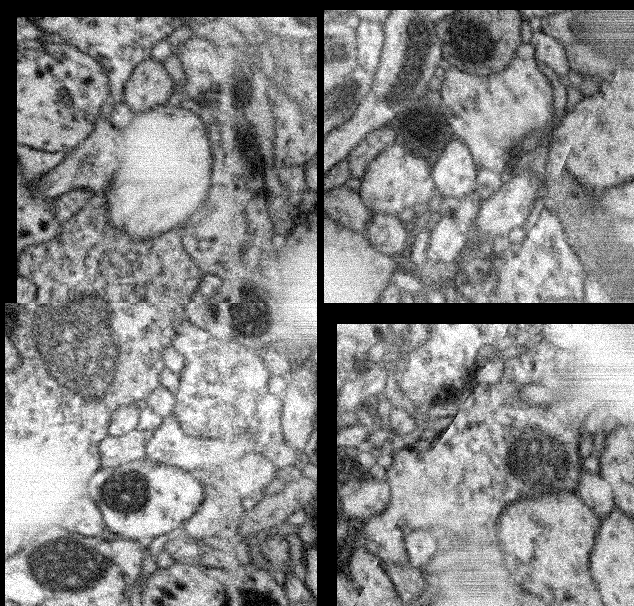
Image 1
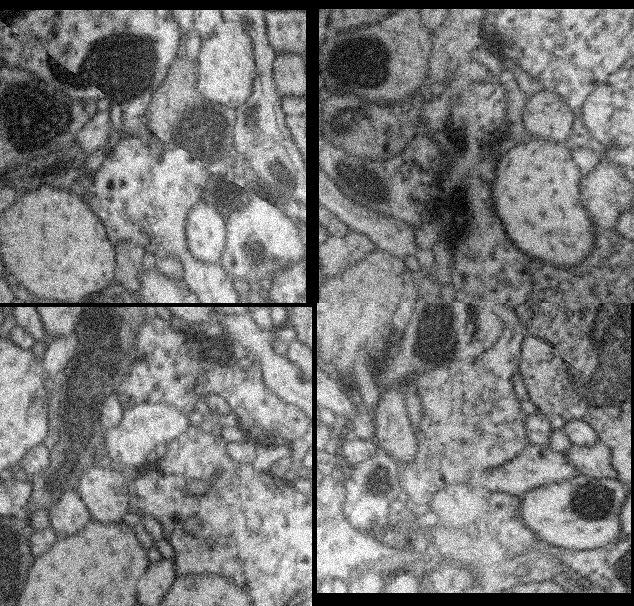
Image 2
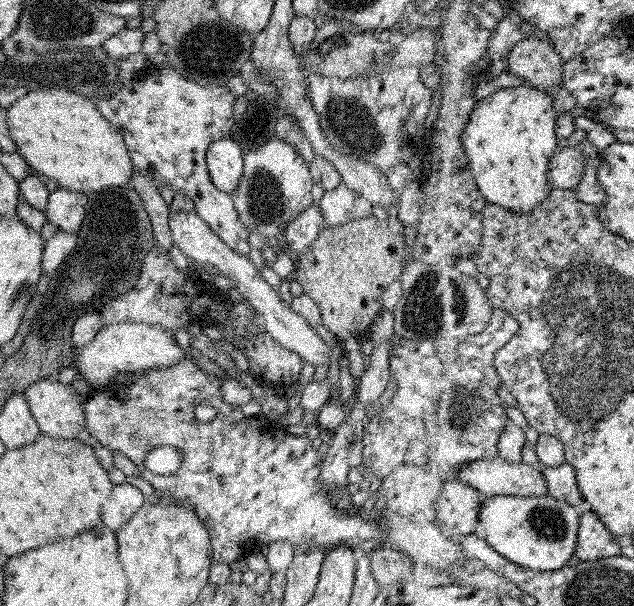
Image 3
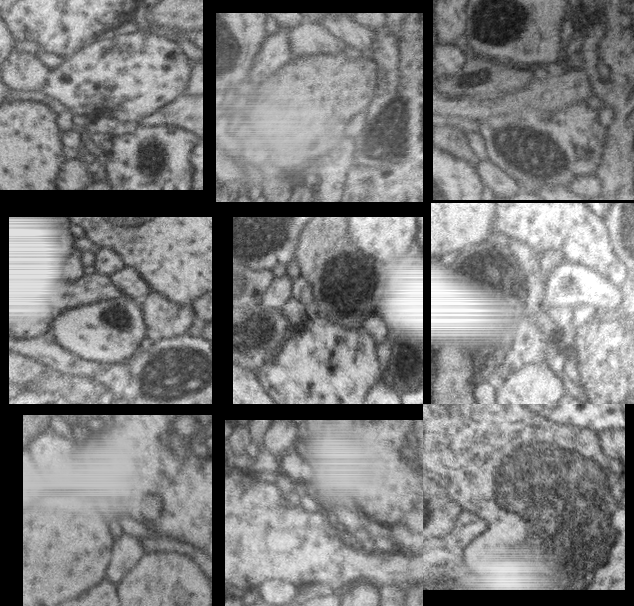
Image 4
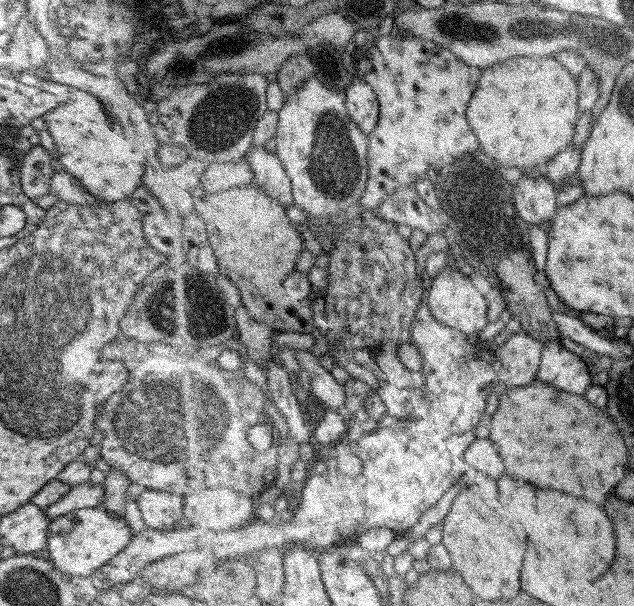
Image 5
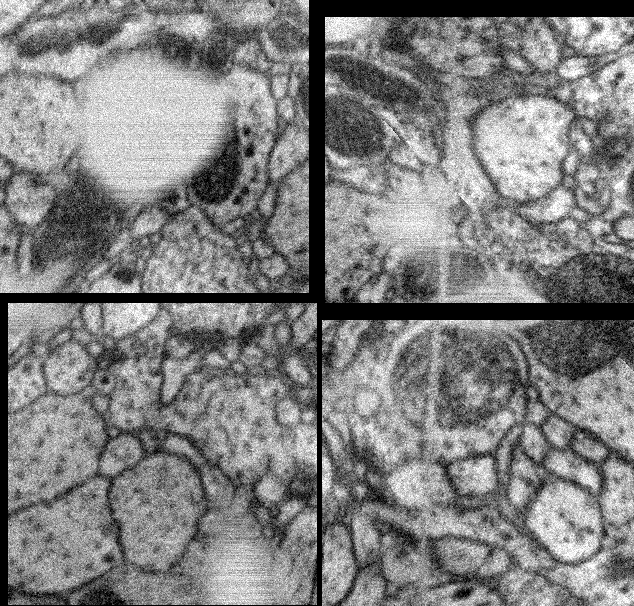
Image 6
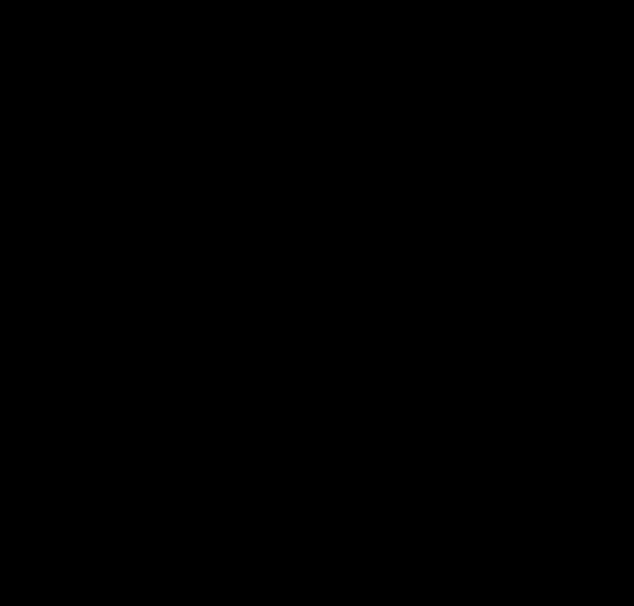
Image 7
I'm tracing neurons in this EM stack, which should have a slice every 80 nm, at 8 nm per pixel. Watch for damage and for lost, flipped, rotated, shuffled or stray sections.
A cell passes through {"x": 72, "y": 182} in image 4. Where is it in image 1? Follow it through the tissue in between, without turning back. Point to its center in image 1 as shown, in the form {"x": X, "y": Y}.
{"x": 94, "y": 164}

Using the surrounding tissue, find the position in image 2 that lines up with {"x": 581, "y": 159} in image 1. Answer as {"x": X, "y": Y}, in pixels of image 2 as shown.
{"x": 100, "y": 275}

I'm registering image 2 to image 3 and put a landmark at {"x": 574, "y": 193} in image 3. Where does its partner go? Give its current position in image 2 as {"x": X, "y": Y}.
{"x": 609, "y": 233}

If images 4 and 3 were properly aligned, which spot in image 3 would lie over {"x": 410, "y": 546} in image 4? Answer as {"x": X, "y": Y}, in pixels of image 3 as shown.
{"x": 390, "y": 507}

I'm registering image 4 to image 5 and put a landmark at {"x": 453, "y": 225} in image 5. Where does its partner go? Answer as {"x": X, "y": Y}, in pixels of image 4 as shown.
{"x": 522, "y": 310}

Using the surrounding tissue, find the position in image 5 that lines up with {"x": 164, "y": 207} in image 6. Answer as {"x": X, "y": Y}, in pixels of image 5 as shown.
{"x": 395, "y": 199}

